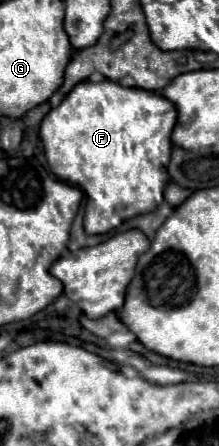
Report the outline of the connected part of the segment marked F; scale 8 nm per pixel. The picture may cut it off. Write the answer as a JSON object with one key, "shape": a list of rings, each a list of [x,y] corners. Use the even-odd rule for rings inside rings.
{"shape":[[[113,80],[79,82],[67,94],[67,98],[43,118],[39,136],[51,172],[57,178],[81,188],[89,201],[87,209],[90,211],[86,211],[84,217],[87,234],[107,234],[118,228],[123,220],[151,212],[163,202],[167,164],[171,154],[169,136],[171,128],[175,126],[175,120],[175,106],[167,98],[139,88],[125,88]]]}

